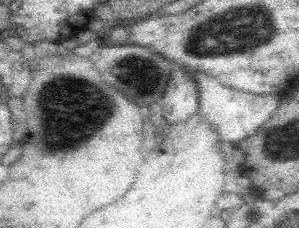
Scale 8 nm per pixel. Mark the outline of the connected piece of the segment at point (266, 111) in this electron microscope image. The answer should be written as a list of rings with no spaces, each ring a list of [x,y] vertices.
[[[196,72],[195,79],[200,89],[198,110],[204,112],[209,121],[219,128],[226,143],[229,144],[232,144],[230,141],[236,141],[234,143],[236,145],[240,141],[252,137],[260,127],[264,127],[274,117],[274,111],[280,107],[280,101],[278,101],[276,95],[258,95],[238,91],[222,85],[214,77],[201,72]]]

